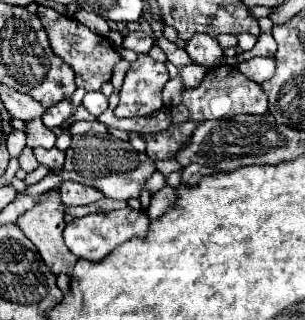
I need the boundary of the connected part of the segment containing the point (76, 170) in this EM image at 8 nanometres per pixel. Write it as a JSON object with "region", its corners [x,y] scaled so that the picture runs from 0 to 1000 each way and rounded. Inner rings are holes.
{"region":[[[279,416],[279,422],[246,422],[239,441],[233,441],[233,459],[220,466],[220,491],[213,491],[213,528],[200,547],[154,547],[141,566],[128,566],[121,578],[95,578],[82,603],[95,609],[121,609],[121,603],[141,603],[154,591],[174,591],[174,584],[193,584],[193,572],[207,559],[220,566],[252,566],[252,572],[272,572],[272,578],[292,578],[292,584],[311,584],[325,591],[344,616],[364,616],[364,622],[456,622],[462,597],[475,591],[475,572],[482,559],[502,547],[508,534],[508,516],[502,503],[469,484],[469,478],[449,478],[443,466],[430,466],[423,453],[410,447],[370,447],[377,459],[351,466],[344,459],[344,422],[325,422],[325,416]]]}

